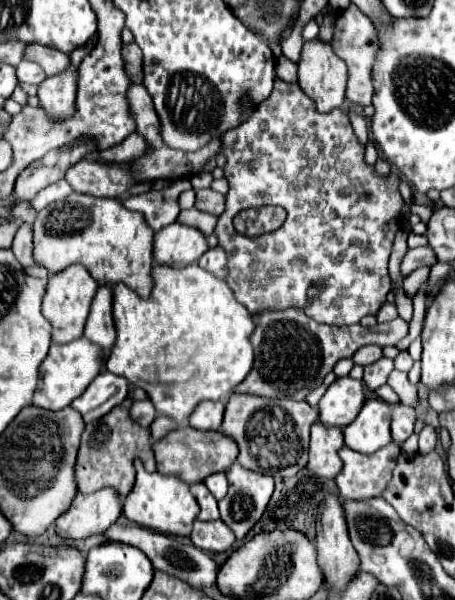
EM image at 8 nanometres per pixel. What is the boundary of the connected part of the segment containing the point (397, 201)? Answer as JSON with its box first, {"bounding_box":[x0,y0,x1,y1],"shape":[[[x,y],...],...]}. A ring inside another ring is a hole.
{"bounding_box":[215,79,403,325],"shape":[[[279,79],[279,83],[275,83],[275,91],[271,93],[271,99],[267,99],[267,103],[263,103],[263,107],[259,107],[259,111],[255,111],[255,115],[251,115],[251,119],[247,119],[247,123],[243,123],[243,127],[235,127],[235,131],[231,131],[231,135],[223,137],[223,153],[227,157],[225,179],[229,181],[229,193],[227,193],[227,207],[225,207],[223,215],[219,217],[215,233],[217,233],[217,239],[219,239],[221,247],[229,255],[229,265],[227,265],[229,267],[229,277],[227,277],[227,283],[233,289],[235,299],[239,303],[243,303],[253,315],[259,313],[259,311],[265,311],[265,309],[273,311],[273,309],[287,309],[287,307],[303,307],[303,309],[307,309],[307,315],[311,319],[315,319],[319,323],[327,323],[327,325],[353,325],[353,323],[359,323],[369,313],[377,315],[377,311],[383,305],[387,293],[391,291],[391,279],[389,279],[389,273],[387,273],[387,261],[389,261],[389,253],[391,253],[391,243],[393,243],[395,231],[399,229],[399,209],[403,205],[403,199],[401,199],[399,189],[397,189],[399,187],[399,177],[395,173],[391,173],[387,179],[379,177],[373,171],[373,167],[369,167],[363,161],[363,151],[365,151],[365,147],[357,141],[347,113],[343,113],[343,111],[333,111],[331,115],[317,113],[315,111],[315,103],[301,91],[301,87],[297,83],[289,85],[289,83],[283,83],[281,79]],[[253,205],[281,205],[287,211],[287,219],[279,227],[279,231],[273,231],[273,233],[267,233],[267,235],[261,235],[261,237],[255,237],[255,239],[243,237],[243,235],[239,235],[235,231],[233,217],[237,215],[237,211],[249,209]],[[319,279],[325,281],[325,287],[323,287],[319,299],[309,303],[307,301],[307,289]]]}

